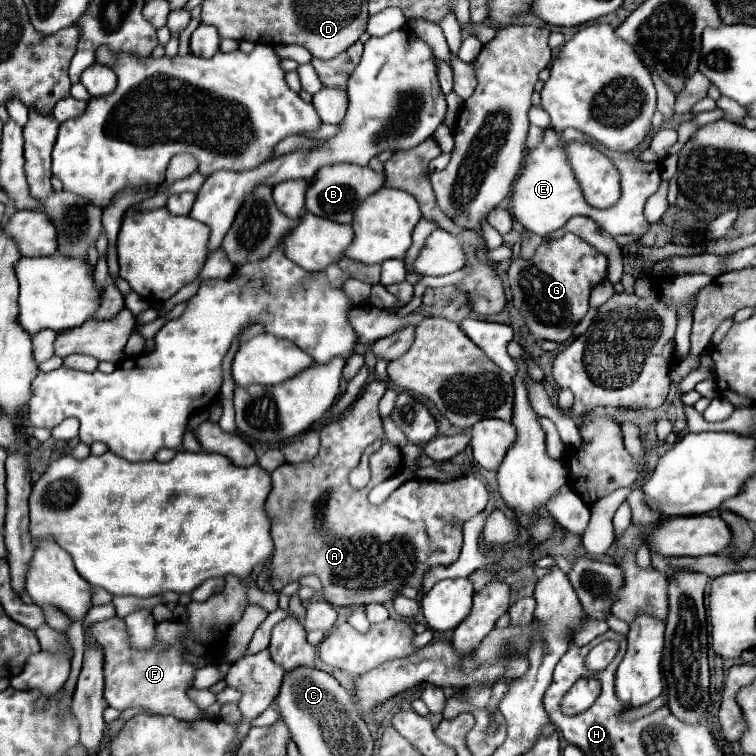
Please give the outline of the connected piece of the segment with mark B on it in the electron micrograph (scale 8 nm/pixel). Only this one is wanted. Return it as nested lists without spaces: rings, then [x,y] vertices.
[[[332,164],[324,166],[316,172],[308,192],[306,192],[306,210],[314,216],[322,216],[340,224],[352,222],[352,210],[372,192],[384,186],[384,174],[376,174],[368,166],[354,166],[354,164]]]

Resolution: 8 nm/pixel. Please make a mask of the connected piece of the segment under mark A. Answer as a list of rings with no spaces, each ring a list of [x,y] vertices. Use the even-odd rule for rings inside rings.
[[[380,380],[366,384],[358,400],[340,418],[330,420],[320,428],[322,444],[314,460],[300,464],[284,462],[272,472],[274,488],[266,500],[266,512],[272,518],[272,538],[276,546],[270,562],[270,584],[276,592],[280,592],[290,582],[298,582],[302,576],[314,574],[320,578],[324,598],[332,606],[366,606],[372,602],[386,604],[392,602],[394,596],[398,596],[406,586],[422,590],[424,574],[430,568],[450,566],[458,560],[462,550],[464,522],[482,512],[488,504],[488,490],[482,480],[470,476],[452,480],[448,484],[432,480],[408,480],[384,502],[384,506],[374,506],[368,502],[368,492],[374,484],[402,470],[400,448],[386,440],[382,418],[378,414],[378,400],[384,392],[386,384]],[[376,440],[382,440],[382,448],[370,458],[372,480],[366,488],[354,490],[348,482],[348,474],[352,466],[358,466],[364,448]]]

